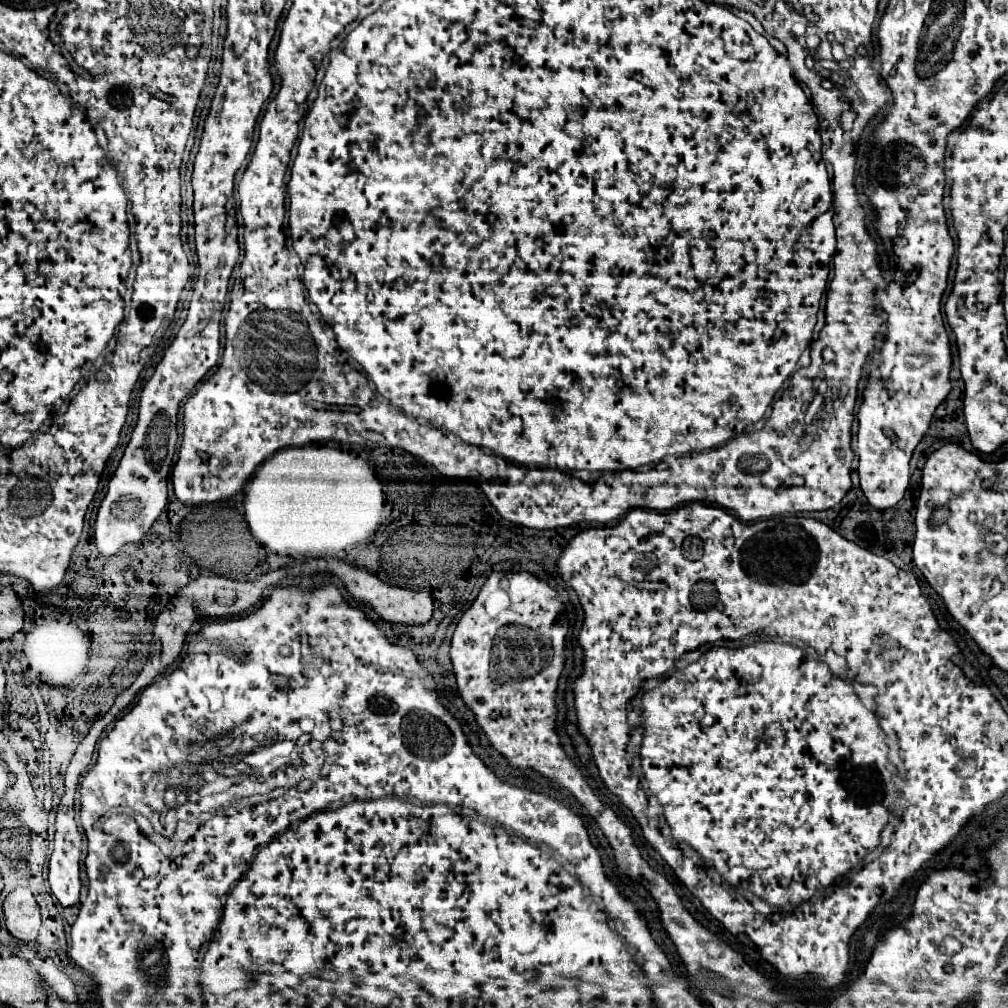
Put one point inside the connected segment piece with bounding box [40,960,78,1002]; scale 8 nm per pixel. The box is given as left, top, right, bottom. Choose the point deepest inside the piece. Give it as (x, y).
(62, 986)

